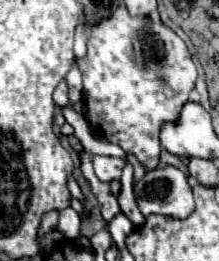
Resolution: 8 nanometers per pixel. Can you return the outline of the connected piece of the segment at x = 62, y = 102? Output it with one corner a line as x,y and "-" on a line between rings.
62,81
62,83
56,87
56,91
54,91
54,103
56,103
58,107
66,107
66,105
70,105
70,99
68,99
68,85
66,85
66,81

